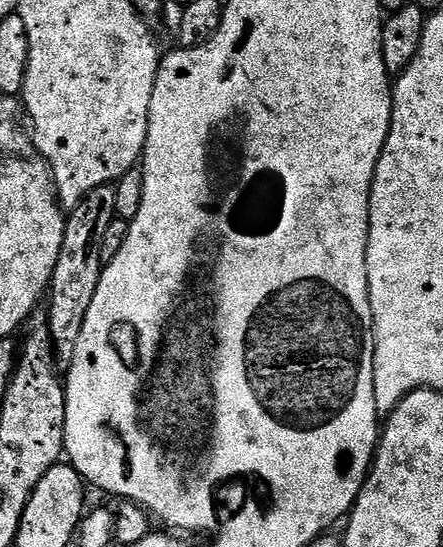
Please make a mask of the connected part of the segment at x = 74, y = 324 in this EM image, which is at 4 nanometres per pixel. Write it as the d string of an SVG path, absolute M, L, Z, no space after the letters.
M114 187L93 190L67 216L65 242L61 248L55 273L51 276L49 301L51 306L45 310L47 326L51 331L51 341L55 347L55 362L60 369L71 367L77 354L77 344L81 342L81 330L85 326L85 314L93 303L93 294L101 282L105 261L101 254L101 242L109 231L109 222L117 219L117 194Z

